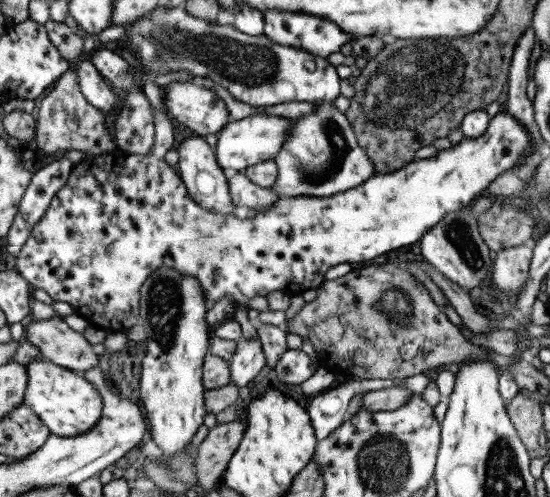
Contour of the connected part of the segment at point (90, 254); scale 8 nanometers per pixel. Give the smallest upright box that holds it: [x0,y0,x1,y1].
[16,79,531,337]

